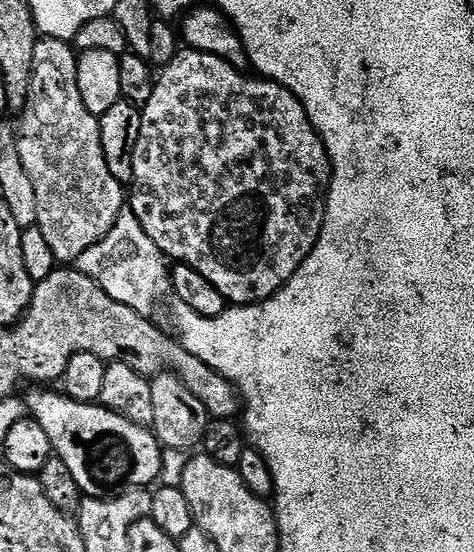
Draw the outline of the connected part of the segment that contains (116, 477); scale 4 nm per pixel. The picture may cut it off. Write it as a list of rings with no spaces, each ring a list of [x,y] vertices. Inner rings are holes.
[[[53,388],[30,390],[23,398],[28,413],[47,432],[54,455],[67,464],[84,497],[115,498],[128,490],[152,487],[158,481],[163,447],[150,427],[135,424],[98,403],[71,400]]]

